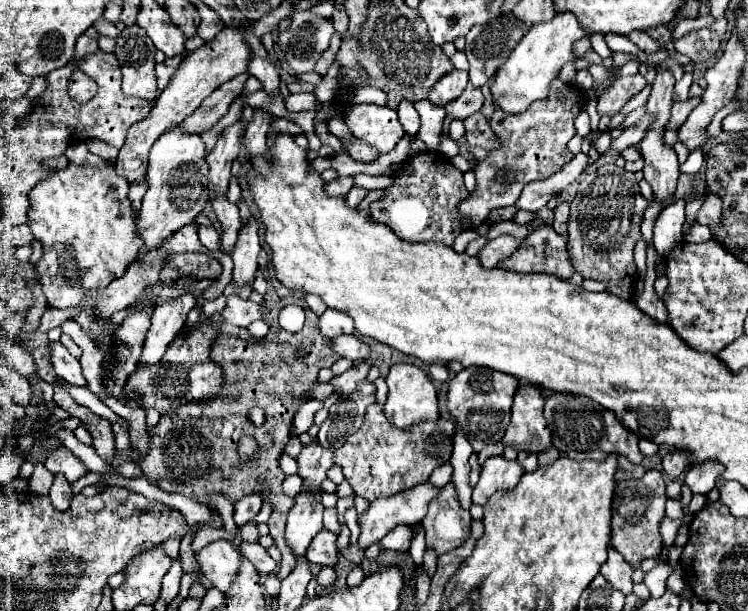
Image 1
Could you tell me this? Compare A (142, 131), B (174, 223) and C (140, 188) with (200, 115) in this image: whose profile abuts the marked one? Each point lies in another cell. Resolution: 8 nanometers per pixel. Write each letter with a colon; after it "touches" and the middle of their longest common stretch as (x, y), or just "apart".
A: touches (211, 93)
B: touches (187, 133)
C: apart

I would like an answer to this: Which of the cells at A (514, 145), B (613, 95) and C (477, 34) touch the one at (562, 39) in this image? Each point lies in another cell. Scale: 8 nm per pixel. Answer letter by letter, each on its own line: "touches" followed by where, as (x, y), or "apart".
A: touches (530, 104)
B: apart
C: touches (508, 56)

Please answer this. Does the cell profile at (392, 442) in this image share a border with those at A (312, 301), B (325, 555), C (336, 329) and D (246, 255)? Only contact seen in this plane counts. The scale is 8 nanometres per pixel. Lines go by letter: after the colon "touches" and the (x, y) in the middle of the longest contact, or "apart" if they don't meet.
A: apart
B: apart
C: apart
D: apart

